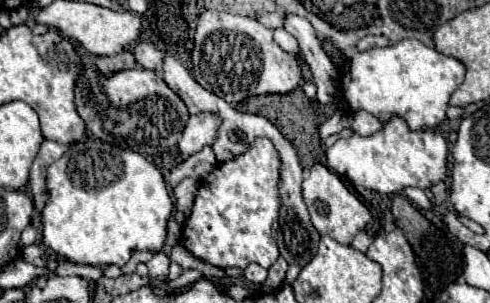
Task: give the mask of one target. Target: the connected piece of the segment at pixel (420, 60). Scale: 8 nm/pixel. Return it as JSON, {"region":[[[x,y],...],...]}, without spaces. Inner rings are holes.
{"region":[[[405,39],[389,47],[359,51],[349,59],[349,71],[343,75],[339,93],[351,113],[369,111],[381,123],[401,117],[411,131],[437,127],[445,119],[451,93],[463,83],[465,67],[421,41]]]}

